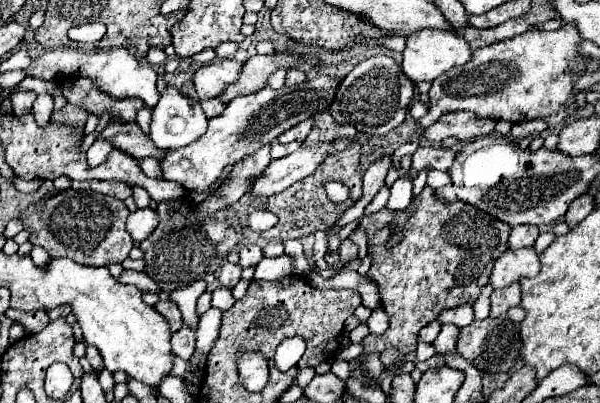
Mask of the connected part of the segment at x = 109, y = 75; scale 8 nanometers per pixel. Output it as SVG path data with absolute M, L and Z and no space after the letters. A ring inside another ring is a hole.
M57 48L57 50L45 52L43 56L35 58L32 65L23 73L24 76L32 74L43 80L55 80L57 76L91 76L97 80L97 84L99 84L99 88L103 88L103 92L107 92L115 98L127 98L125 94L131 94L131 98L141 98L145 102L145 106L149 106L149 108L153 108L159 100L159 94L155 88L155 80L157 80L155 70L151 68L151 64L147 60L139 60L127 48L115 48L115 50L107 50L107 52L79 52L79 50L71 50L71 48Z

